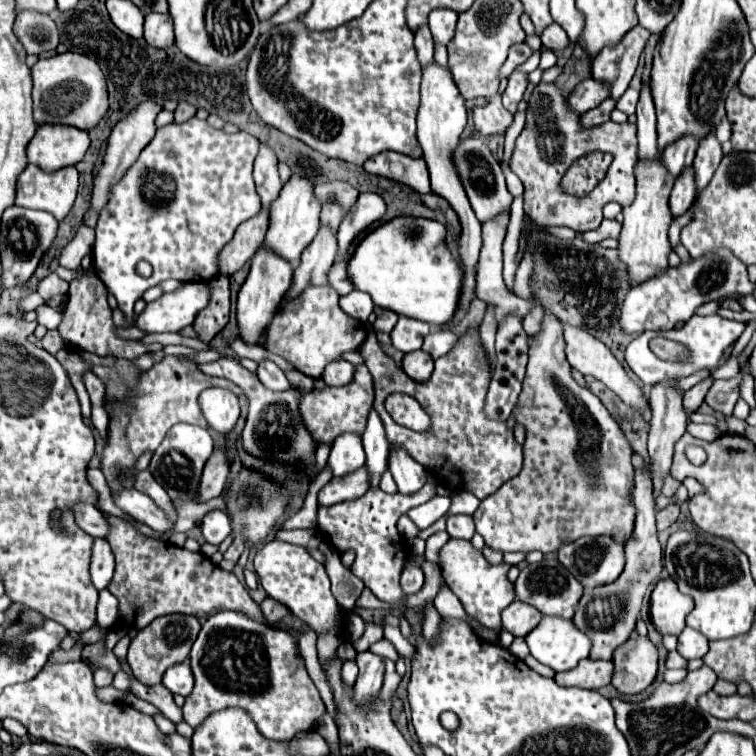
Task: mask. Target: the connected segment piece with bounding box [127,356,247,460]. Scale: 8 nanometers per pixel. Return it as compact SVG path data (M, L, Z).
M167 356L161 362L157 362L151 370L143 372L139 376L137 384L133 386L131 394L127 396L127 398L135 400L135 414L133 414L133 410L127 402L127 414L131 416L131 422L127 426L127 444L129 444L129 452L133 454L133 458L139 460L145 452L155 452L157 446L163 442L167 430L173 424L189 422L189 424L197 424L201 428L207 428L207 422L203 418L203 412L199 408L197 398L205 388L211 388L211 386L229 388L239 396L241 413L235 428L231 432L231 438L236 440L245 426L247 416L247 398L241 392L241 388L237 388L235 384L231 384L225 378L213 378L213 376L207 376L207 374L199 372L195 362L189 362L189 360L181 362L175 356Z

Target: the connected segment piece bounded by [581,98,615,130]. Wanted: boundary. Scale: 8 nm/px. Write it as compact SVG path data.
M603 100L597 108L593 108L591 112L587 112L587 114L583 114L581 116L581 126L585 128L585 130L589 130L589 128L595 128L595 126L599 126L599 124L603 124L603 122L609 122L611 118L611 110L615 108L615 104L611 104L611 100Z

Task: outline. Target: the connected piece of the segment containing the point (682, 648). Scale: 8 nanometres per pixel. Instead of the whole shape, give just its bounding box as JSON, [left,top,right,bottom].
[677,628,709,660]

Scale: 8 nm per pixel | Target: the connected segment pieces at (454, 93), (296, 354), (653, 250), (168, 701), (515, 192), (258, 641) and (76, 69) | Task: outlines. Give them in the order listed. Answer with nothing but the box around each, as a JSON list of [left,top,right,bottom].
[[417,62,481,324],[265,286,367,380],[619,160,675,284],[129,680,183,724],[501,164,524,198],[183,610,325,740],[33,52,107,130]]

